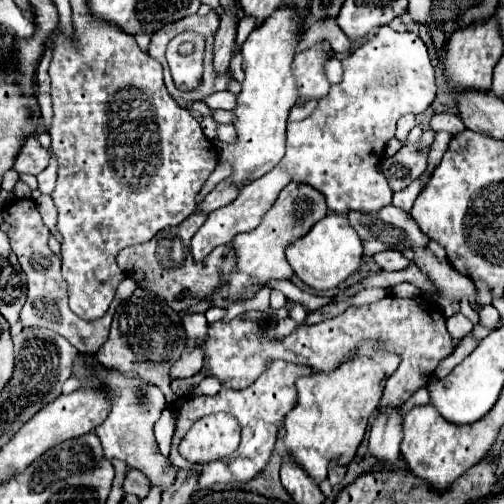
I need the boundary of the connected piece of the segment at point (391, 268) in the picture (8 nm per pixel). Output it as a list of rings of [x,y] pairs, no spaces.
[[[384,250],[384,252],[378,252],[374,254],[374,260],[376,264],[382,268],[382,270],[388,270],[388,272],[398,272],[398,270],[404,270],[408,268],[412,262],[398,250]]]

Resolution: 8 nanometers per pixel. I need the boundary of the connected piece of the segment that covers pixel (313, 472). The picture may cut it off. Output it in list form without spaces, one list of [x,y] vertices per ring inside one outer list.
[[[362,342],[354,362],[344,362],[330,374],[302,376],[296,382],[296,406],[284,418],[284,452],[312,478],[314,484],[326,480],[332,466],[346,466],[364,438],[368,418],[378,408],[386,378],[398,368],[400,358],[376,350],[372,342]]]

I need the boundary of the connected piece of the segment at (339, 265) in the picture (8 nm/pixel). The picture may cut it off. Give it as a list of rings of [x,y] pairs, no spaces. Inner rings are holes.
[[[334,212],[316,222],[316,226],[304,238],[296,240],[286,250],[286,258],[296,276],[316,292],[326,292],[342,284],[350,274],[354,274],[360,268],[362,256],[364,248],[356,230],[348,224],[348,218],[344,214]]]

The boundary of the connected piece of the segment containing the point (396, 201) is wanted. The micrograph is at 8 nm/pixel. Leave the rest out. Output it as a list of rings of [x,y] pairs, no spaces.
[[[420,176],[408,187],[404,188],[404,190],[394,192],[392,204],[398,208],[402,208],[402,210],[410,214],[414,201],[422,190],[422,182],[422,176]]]

